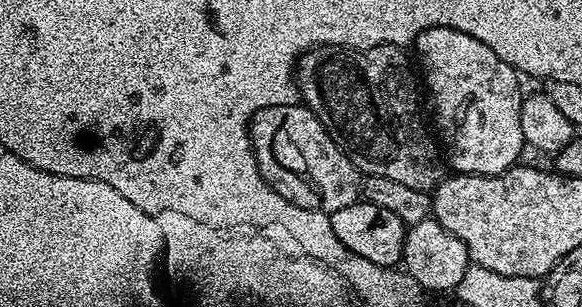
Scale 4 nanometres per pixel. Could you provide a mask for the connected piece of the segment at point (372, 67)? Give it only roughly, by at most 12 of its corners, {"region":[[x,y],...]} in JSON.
{"region":[[399,46],[301,55],[300,101],[362,175],[446,177]]}

